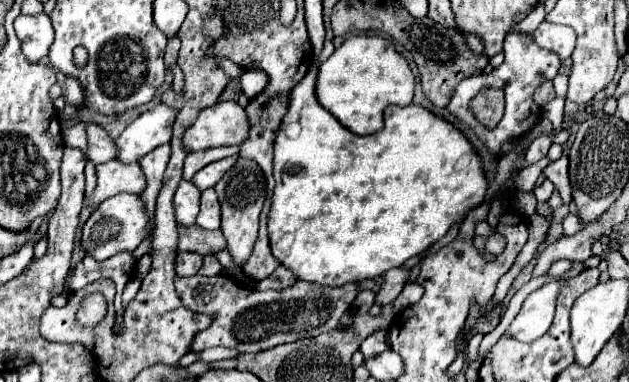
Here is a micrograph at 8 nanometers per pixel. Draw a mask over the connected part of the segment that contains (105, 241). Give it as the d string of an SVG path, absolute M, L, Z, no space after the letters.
M116 194L104 200L86 220L80 244L88 256L102 262L120 252L134 252L138 244L148 236L148 216L144 214L144 206L140 206L140 198L136 194Z

